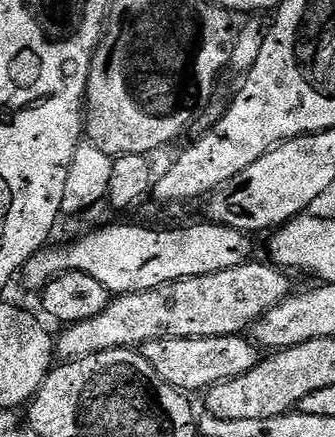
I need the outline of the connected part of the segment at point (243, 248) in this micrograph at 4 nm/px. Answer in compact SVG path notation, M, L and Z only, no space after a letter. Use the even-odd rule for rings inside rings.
M202 221L188 227L171 227L168 231L154 231L151 227L127 225L107 227L99 225L88 235L80 237L68 247L48 245L38 251L23 267L21 283L35 293L42 292L58 275L67 271L89 273L101 281L105 289L116 296L132 295L138 291L152 291L167 283L176 283L189 277L205 277L209 273L221 273L225 269L237 269L252 262L252 236L220 223Z

